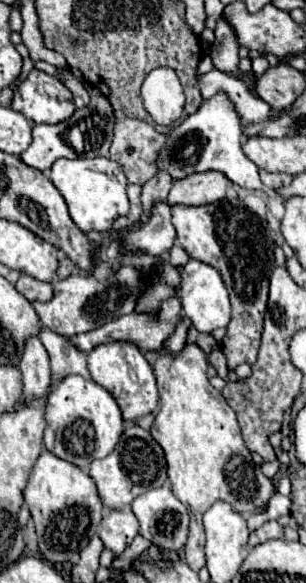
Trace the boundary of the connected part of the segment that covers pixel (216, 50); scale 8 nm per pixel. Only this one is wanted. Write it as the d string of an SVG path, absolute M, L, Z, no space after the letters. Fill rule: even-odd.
M219 18L215 28L215 42L211 44L211 52L209 52L213 68L225 74L237 72L237 64L239 64L237 50L239 46L233 30L229 30L229 24L223 18Z

